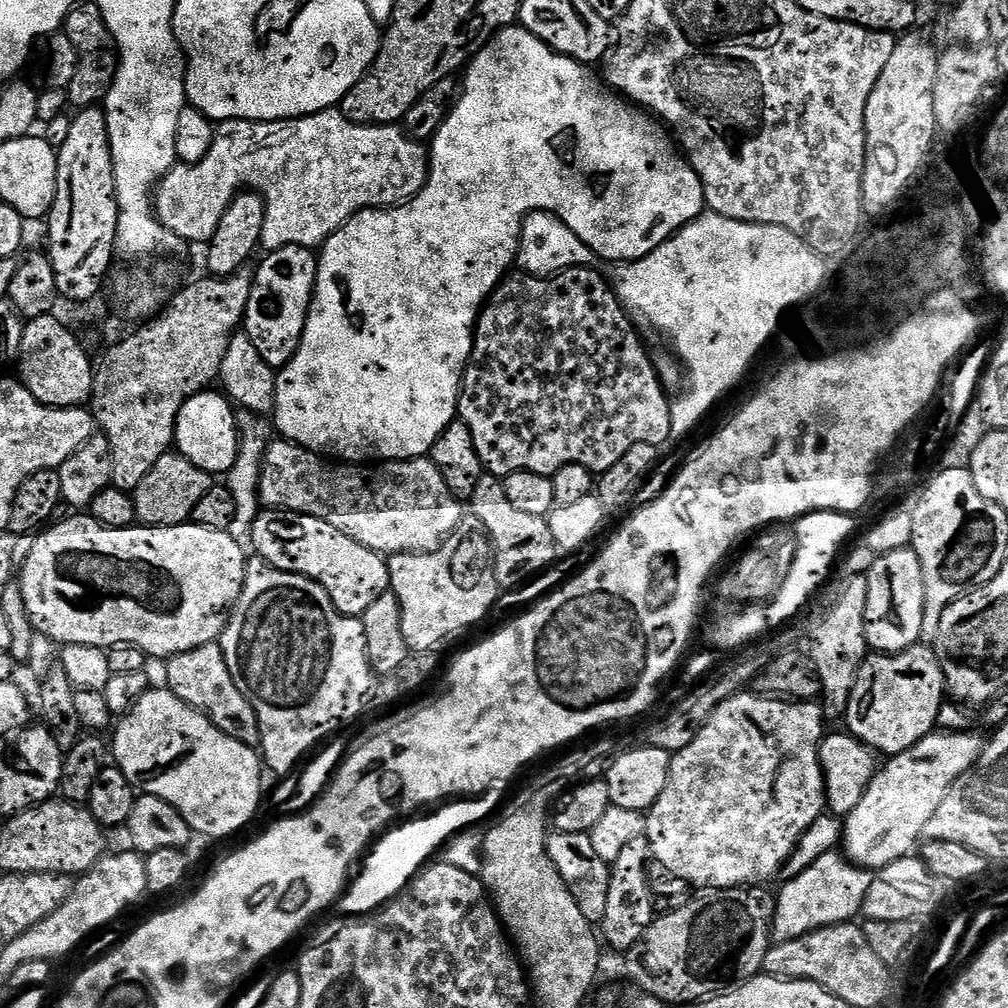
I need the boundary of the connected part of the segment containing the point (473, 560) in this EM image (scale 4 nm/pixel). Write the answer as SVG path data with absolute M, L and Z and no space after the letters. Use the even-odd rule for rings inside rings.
M465 522L461 524L459 529L451 532L448 539L440 547L435 548L433 552L399 552L396 556L387 557L387 562L390 590L398 598L398 602L402 606L402 634L406 634L406 642L412 652L430 652L439 649L438 646L443 640L448 640L451 636L458 635L463 628L468 628L471 624L478 623L495 606L496 595L501 595L502 592L500 583L496 580L496 557L492 554L492 542L485 535L483 526L477 523Z

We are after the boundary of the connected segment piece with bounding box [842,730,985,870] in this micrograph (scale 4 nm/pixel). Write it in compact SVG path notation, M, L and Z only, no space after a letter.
M936 730L932 735L922 738L910 750L891 757L888 764L877 771L876 777L870 782L866 794L862 794L862 802L854 806L854 810L844 820L844 834L842 837L842 852L857 868L879 870L895 860L901 860L903 856L909 855L921 843L926 822L938 810L942 798L950 790L952 783L959 778L984 749L985 741L979 740L972 730Z

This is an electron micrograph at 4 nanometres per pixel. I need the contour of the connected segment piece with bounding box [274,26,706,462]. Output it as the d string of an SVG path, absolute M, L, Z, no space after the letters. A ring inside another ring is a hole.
M509 26L500 29L475 56L472 57L467 65L466 71L463 73L464 84L462 80L462 91L456 97L456 103L453 104L448 117L442 122L442 126L432 137L430 141L430 159L428 161L428 181L424 183L424 188L417 196L404 201L403 204L397 204L391 208L365 208L364 211L352 217L344 227L338 229L335 234L325 240L318 252L318 263L316 266L316 290L312 297L312 305L308 311L306 318L306 326L302 334L302 342L298 346L298 350L294 354L292 361L279 369L276 374L276 407L274 409L274 417L276 416L276 424L274 420L274 428L277 433L285 440L291 440L294 444L300 444L303 448L309 448L312 452L318 452L321 456L329 457L337 462L387 462L390 460L419 460L427 457L431 453L434 442L438 442L438 438L442 434L442 430L446 430L446 426L450 426L453 420L457 419L458 409L460 406L460 386L464 383L464 369L468 366L468 360L472 357L472 338L476 331L476 322L480 319L480 309L488 303L488 297L492 295L494 289L500 285L500 281L509 275L510 269L516 264L516 255L520 249L520 235L522 234L522 226L524 219L531 212L550 212L566 225L570 230L574 230L574 234L578 234L578 238L582 238L582 242L586 242L586 246L590 246L590 250L601 261L612 260L611 262L627 262L629 260L637 260L646 254L650 254L658 246L662 246L662 242L666 242L672 235L679 232L681 228L695 220L697 216L705 211L704 203L704 187L700 181L699 174L692 169L688 163L683 151L678 147L677 141L667 136L665 125L659 119L653 118L645 109L637 106L635 103L629 102L623 95L617 94L599 75L592 73L593 69L587 64L580 64L576 60L564 56L560 52L556 52L549 44L543 44L541 40L533 32L527 32L519 26Z

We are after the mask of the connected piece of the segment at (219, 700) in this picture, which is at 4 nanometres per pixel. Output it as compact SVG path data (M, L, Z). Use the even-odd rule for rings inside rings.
M219 643L198 646L194 650L186 650L186 654L167 657L166 664L168 691L175 692L176 696L182 698L190 707L204 713L210 723L218 726L222 734L234 738L234 742L242 742L246 746L259 749L258 714L254 714L254 706L250 706L246 694L238 690L234 674L230 674L230 666L226 666L226 658Z

